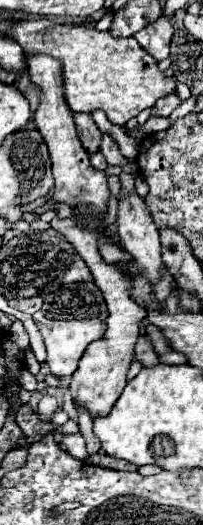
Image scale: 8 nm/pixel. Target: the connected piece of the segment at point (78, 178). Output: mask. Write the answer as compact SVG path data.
M32 56L28 58L28 74L30 80L40 86L40 104L38 110L34 112L34 124L36 130L42 134L42 138L48 144L50 150L50 160L52 160L52 172L54 172L54 194L50 196L50 204L88 204L92 206L92 216L96 214L106 214L106 202L108 202L108 182L106 174L92 168L90 164L90 154L84 150L76 124L74 124L74 112L66 106L66 98L62 98L62 62L50 56Z

